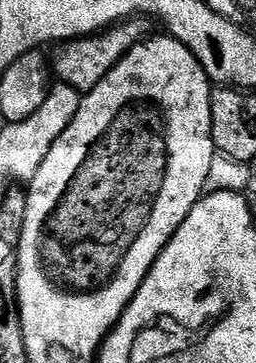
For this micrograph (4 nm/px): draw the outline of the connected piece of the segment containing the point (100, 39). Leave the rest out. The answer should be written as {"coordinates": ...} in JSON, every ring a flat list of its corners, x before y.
{"coordinates":[[126,19,118,24,110,25,90,37,79,37,76,41,62,41,52,50,51,73,62,85,69,85,78,91,88,91,108,75,111,70,134,49,140,41,150,36,150,22,145,19]]}

